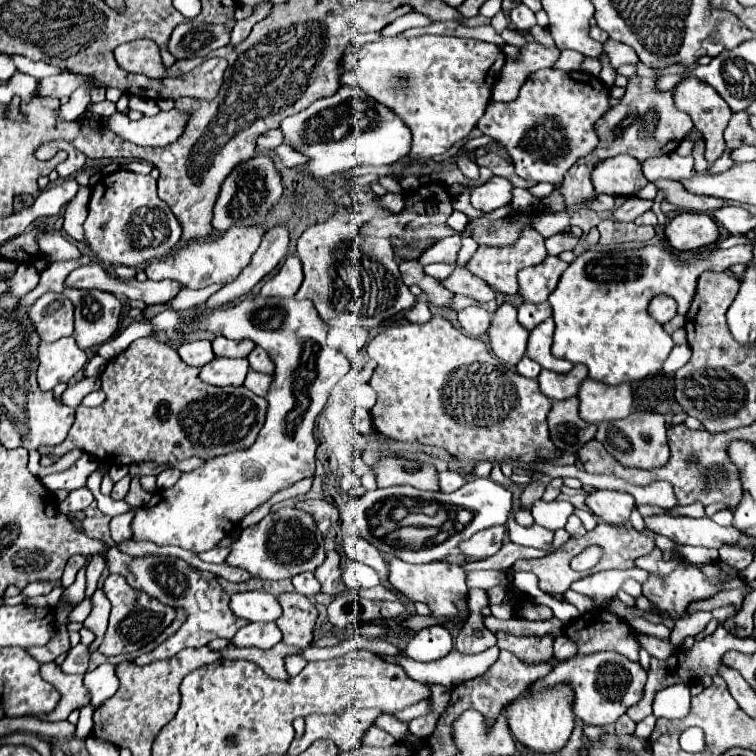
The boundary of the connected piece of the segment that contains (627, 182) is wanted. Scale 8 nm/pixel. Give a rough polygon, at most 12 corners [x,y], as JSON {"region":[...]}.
{"region":[[634,157],[594,167],[596,193],[632,197],[648,183]]}

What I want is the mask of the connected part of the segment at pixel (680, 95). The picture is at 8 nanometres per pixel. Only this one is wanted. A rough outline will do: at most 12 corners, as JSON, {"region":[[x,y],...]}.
{"region":[[690,73],[672,89],[714,163],[726,149],[722,133],[732,117],[718,93]]}

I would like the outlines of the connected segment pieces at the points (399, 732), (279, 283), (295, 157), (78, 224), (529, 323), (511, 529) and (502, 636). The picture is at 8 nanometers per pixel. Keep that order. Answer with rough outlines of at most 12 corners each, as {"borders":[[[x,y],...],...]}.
{"borders":[[[382,713],[374,721],[396,741],[408,733],[408,723]],[[298,257],[262,285],[260,297],[294,297],[302,283]],[[280,145],[274,153],[286,167],[304,165],[306,157],[290,145]],[[82,187],[66,205],[64,231],[84,243],[90,187]],[[522,303],[518,321],[532,331],[552,315],[550,303]],[[515,519],[506,522],[513,543],[552,549],[554,533],[540,527],[524,527]],[[498,631],[498,647],[528,665],[552,659],[552,637]]]}

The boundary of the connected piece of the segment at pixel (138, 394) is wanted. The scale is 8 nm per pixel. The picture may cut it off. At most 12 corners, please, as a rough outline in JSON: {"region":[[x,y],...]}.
{"region":[[142,337],[68,437],[102,465],[252,447],[268,403]]}

